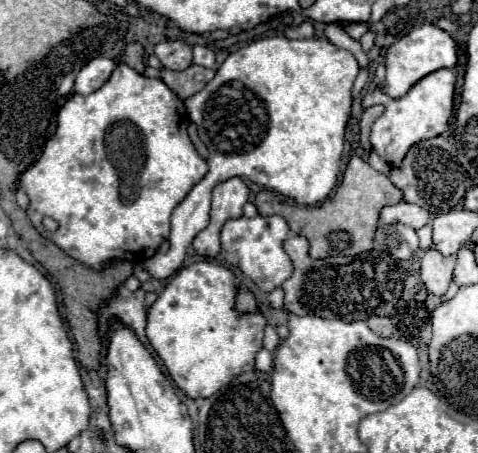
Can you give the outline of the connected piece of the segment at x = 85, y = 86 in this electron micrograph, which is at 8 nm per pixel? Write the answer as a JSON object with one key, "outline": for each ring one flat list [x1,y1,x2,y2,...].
{"outline":[[97,57,97,59,89,61,75,79,75,93,89,95,89,93,97,91,109,79,109,75,115,67,117,67,117,63,109,57]]}

